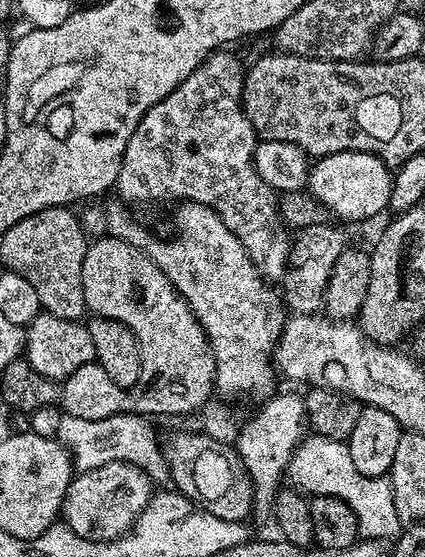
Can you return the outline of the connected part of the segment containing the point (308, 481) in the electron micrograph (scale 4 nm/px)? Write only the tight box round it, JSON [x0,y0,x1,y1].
[287,433,401,540]

